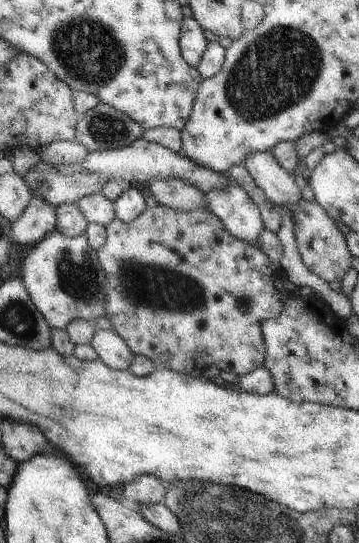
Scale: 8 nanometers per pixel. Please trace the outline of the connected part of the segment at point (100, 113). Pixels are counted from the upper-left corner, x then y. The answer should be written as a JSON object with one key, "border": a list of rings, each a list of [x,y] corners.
{"border":[[[101,102],[78,120],[75,141],[83,144],[90,153],[99,150],[127,147],[136,139],[141,138],[143,134],[144,129],[126,113],[115,109],[108,103]]]}

